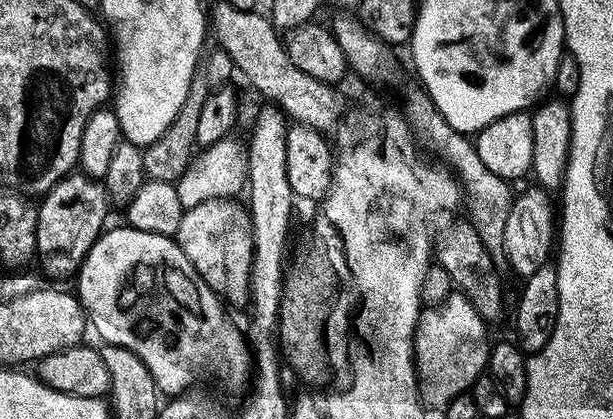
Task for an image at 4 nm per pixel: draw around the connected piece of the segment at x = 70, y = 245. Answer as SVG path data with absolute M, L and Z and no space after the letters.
M72 173L62 179L40 200L36 252L42 272L63 279L78 272L89 249L106 228L105 219L111 206L110 196L100 180L90 179L82 173Z

